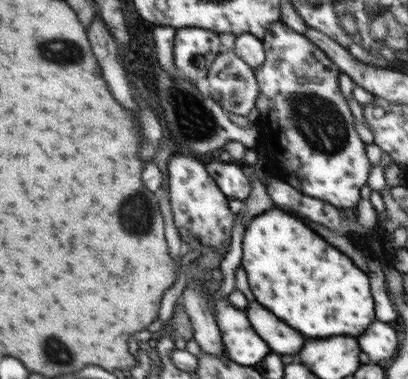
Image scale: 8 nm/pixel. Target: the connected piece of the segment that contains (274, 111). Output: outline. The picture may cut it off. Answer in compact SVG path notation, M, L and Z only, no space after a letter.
M282 21L274 23L261 41L265 60L254 70L259 87L255 105L274 131L274 165L284 164L296 175L286 181L306 196L353 208L360 201L360 187L366 185L370 161L338 87L339 67L306 35Z

